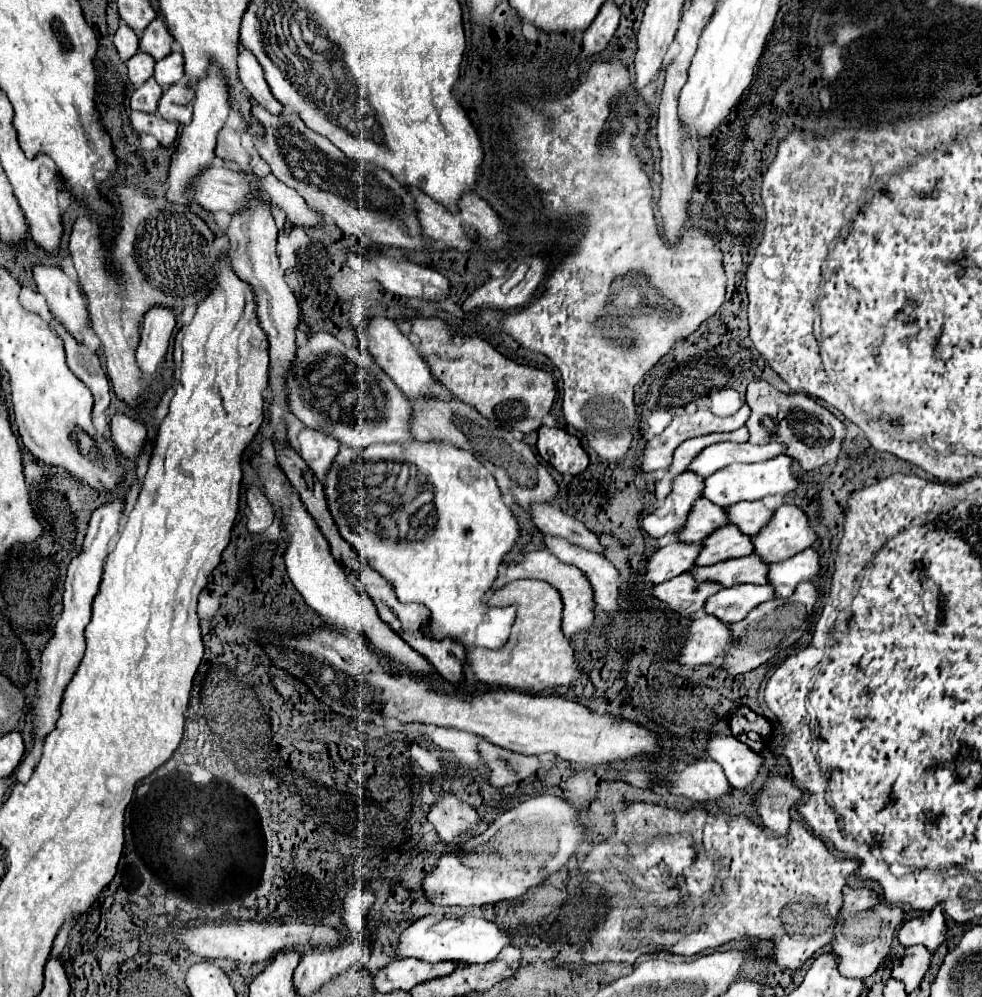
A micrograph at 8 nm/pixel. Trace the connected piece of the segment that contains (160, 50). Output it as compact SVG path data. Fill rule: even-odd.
M155 18L155 22L151 22L151 26L143 30L139 40L139 50L153 56L155 60L165 58L171 52L171 46L173 46L173 38L161 18Z

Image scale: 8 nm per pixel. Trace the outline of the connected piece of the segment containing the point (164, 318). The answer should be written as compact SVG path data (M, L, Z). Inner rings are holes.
M153 306L141 322L141 338L135 350L137 366L143 374L155 374L169 348L169 340L175 330L177 312L169 306Z

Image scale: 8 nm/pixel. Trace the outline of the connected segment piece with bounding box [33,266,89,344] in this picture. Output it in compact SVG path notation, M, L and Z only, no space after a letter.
M35 266L33 278L37 292L47 300L49 316L61 322L77 344L83 344L81 330L89 326L89 312L77 284L71 282L69 276L57 266Z

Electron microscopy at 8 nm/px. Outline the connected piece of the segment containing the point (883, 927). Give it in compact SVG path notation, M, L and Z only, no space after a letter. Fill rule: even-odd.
M845 886L845 904L839 918L843 920L837 920L835 938L831 942L833 952L839 954L839 970L847 978L867 978L879 968L883 958L887 958L893 936L905 920L905 912L899 906L883 902L875 890Z

